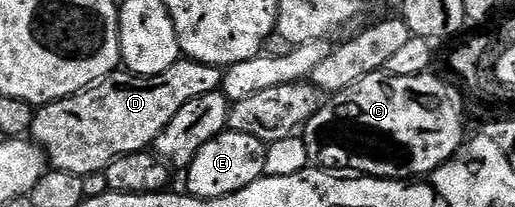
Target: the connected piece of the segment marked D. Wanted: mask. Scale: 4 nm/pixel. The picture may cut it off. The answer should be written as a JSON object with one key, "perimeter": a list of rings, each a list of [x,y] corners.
{"perimeter":[[[184,57],[171,65],[171,69],[158,75],[146,77],[114,73],[76,97],[44,104],[49,113],[43,115],[45,121],[32,125],[31,135],[36,146],[41,148],[48,166],[54,171],[72,172],[77,146],[85,147],[89,143],[87,136],[77,136],[77,119],[83,126],[89,127],[103,150],[113,151],[109,153],[121,153],[126,148],[129,151],[143,151],[147,145],[156,144],[159,133],[163,133],[171,117],[175,117],[175,113],[179,113],[187,101],[195,101],[195,97],[218,90],[222,74],[222,68],[196,63],[194,59]]]}

